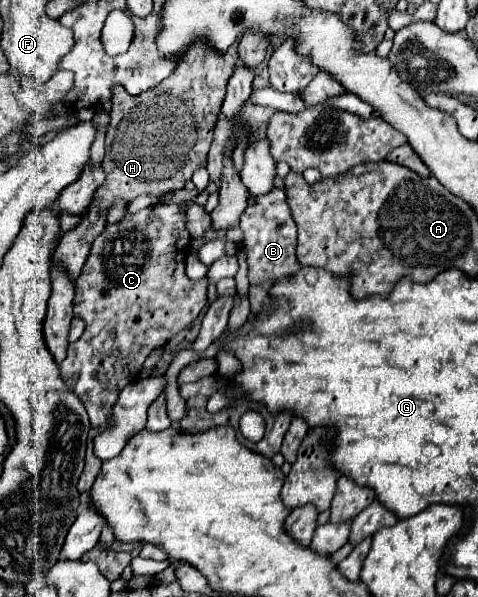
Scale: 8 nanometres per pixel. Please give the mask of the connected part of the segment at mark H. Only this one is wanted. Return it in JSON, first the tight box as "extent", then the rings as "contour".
{"extent":[52,42,236,280],"contour":[[[198,42],[186,52],[186,56],[182,56],[178,62],[180,66],[176,66],[158,86],[138,96],[128,96],[122,86],[112,88],[112,122],[106,134],[106,158],[112,158],[112,162],[102,164],[106,184],[98,188],[98,196],[94,196],[94,204],[86,208],[86,216],[82,216],[80,224],[60,238],[52,256],[52,262],[62,266],[70,280],[80,276],[94,238],[106,226],[106,214],[114,198],[120,196],[126,202],[132,202],[140,194],[160,194],[162,174],[174,174],[180,180],[178,184],[184,186],[186,180],[190,180],[190,174],[206,164],[212,130],[236,62],[236,44],[224,56],[208,48],[204,42]]]}

